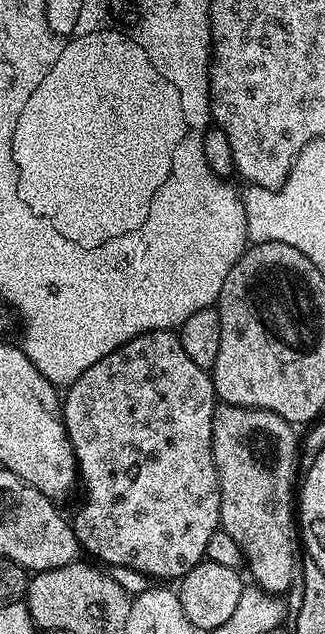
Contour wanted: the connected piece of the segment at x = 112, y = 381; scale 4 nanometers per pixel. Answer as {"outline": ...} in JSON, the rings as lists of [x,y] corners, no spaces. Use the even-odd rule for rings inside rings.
{"outline":[[[175,331],[144,332],[133,338],[129,344],[123,344],[118,350],[106,354],[106,358],[94,362],[94,366],[90,366],[90,370],[86,370],[82,378],[67,385],[62,396],[62,407],[68,441],[72,443],[76,455],[78,480],[82,488],[84,484],[84,505],[77,510],[76,517],[72,516],[70,520],[81,549],[97,556],[101,560],[99,563],[104,566],[113,564],[130,567],[156,582],[179,581],[195,564],[205,559],[206,542],[210,542],[210,538],[220,528],[220,487],[216,463],[212,460],[212,419],[216,416],[218,401],[209,369],[190,362],[190,357],[186,350],[182,350],[182,342]]]}

